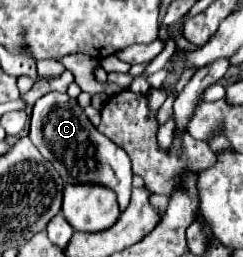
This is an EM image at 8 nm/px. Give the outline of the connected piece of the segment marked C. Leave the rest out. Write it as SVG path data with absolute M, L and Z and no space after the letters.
M50 91L40 97L32 109L30 139L40 153L56 167L66 183L100 183L108 185L118 195L120 209L126 209L132 191L132 163L126 151L102 135L86 117L78 99L66 93Z

